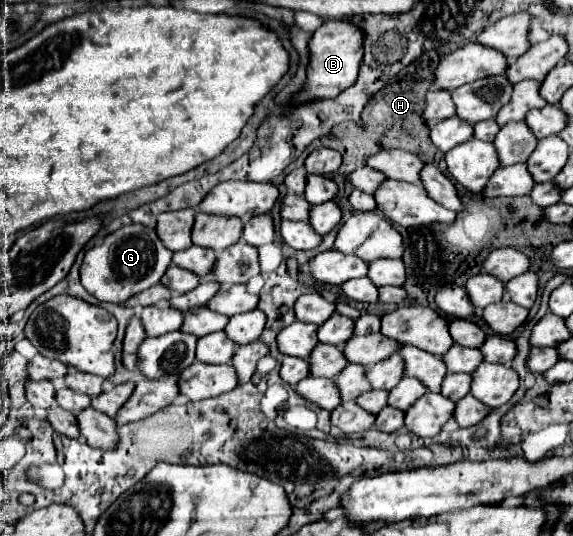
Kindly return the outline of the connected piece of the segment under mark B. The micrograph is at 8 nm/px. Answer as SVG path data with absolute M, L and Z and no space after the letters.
M325 20L309 40L309 66L305 86L295 94L295 98L289 104L301 106L313 100L339 96L339 92L355 84L361 60L363 60L363 34L349 20Z

